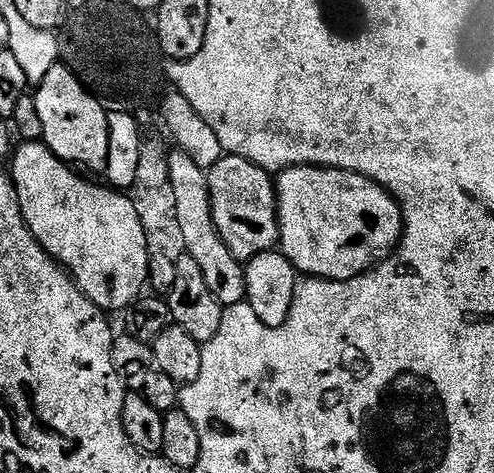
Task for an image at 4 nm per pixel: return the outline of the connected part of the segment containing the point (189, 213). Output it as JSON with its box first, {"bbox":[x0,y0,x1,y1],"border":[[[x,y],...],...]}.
{"bbox":[169,148,245,307],"border":[[[180,148],[170,153],[169,167],[171,188],[175,188],[177,205],[175,213],[179,216],[185,253],[191,256],[191,260],[199,263],[199,268],[203,271],[203,280],[207,280],[207,288],[211,291],[211,296],[215,296],[221,307],[234,306],[245,301],[245,267],[235,256],[231,256],[231,248],[223,244],[215,228],[208,173]]]}

